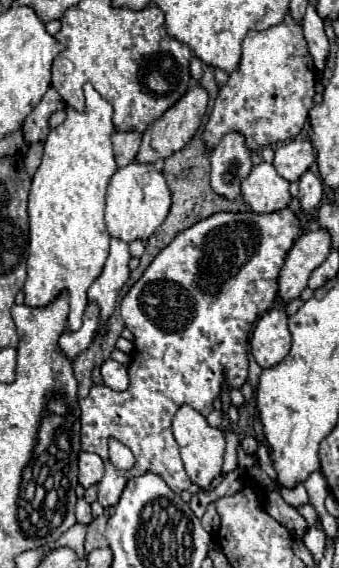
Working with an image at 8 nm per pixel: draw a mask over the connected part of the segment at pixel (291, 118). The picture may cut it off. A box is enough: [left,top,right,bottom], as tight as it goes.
[205,16,315,150]

